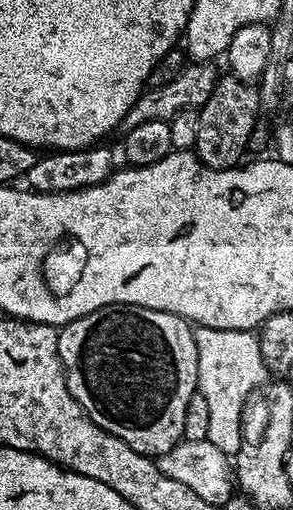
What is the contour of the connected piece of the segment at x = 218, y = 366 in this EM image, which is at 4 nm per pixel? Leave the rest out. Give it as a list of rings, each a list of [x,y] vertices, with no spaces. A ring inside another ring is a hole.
[[[196,326],[192,335],[198,348],[198,393],[210,408],[208,442],[235,456],[242,444],[243,410],[269,377],[262,360],[260,339],[250,330],[219,330],[205,326]]]

